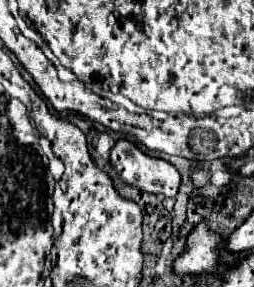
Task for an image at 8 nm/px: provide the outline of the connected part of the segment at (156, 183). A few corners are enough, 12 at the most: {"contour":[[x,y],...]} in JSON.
{"contour":[[119,139],[111,163],[127,185],[177,195],[179,171]]}

